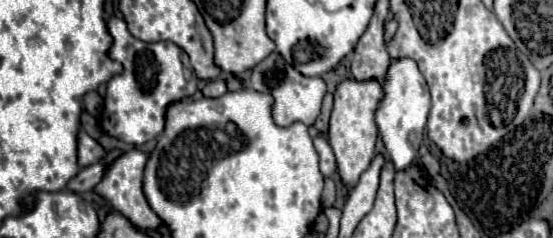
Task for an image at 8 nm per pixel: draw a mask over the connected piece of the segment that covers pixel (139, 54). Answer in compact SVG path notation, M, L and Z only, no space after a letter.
M119 17L109 19L109 33L113 37L113 47L109 51L111 59L123 65L123 73L115 75L107 83L105 109L99 117L103 131L111 137L117 137L129 145L143 145L145 141L155 139L165 127L165 107L173 101L181 101L187 95L193 95L197 89L197 77L193 69L187 69L185 51L171 41L145 43L133 37L127 29L127 23Z

